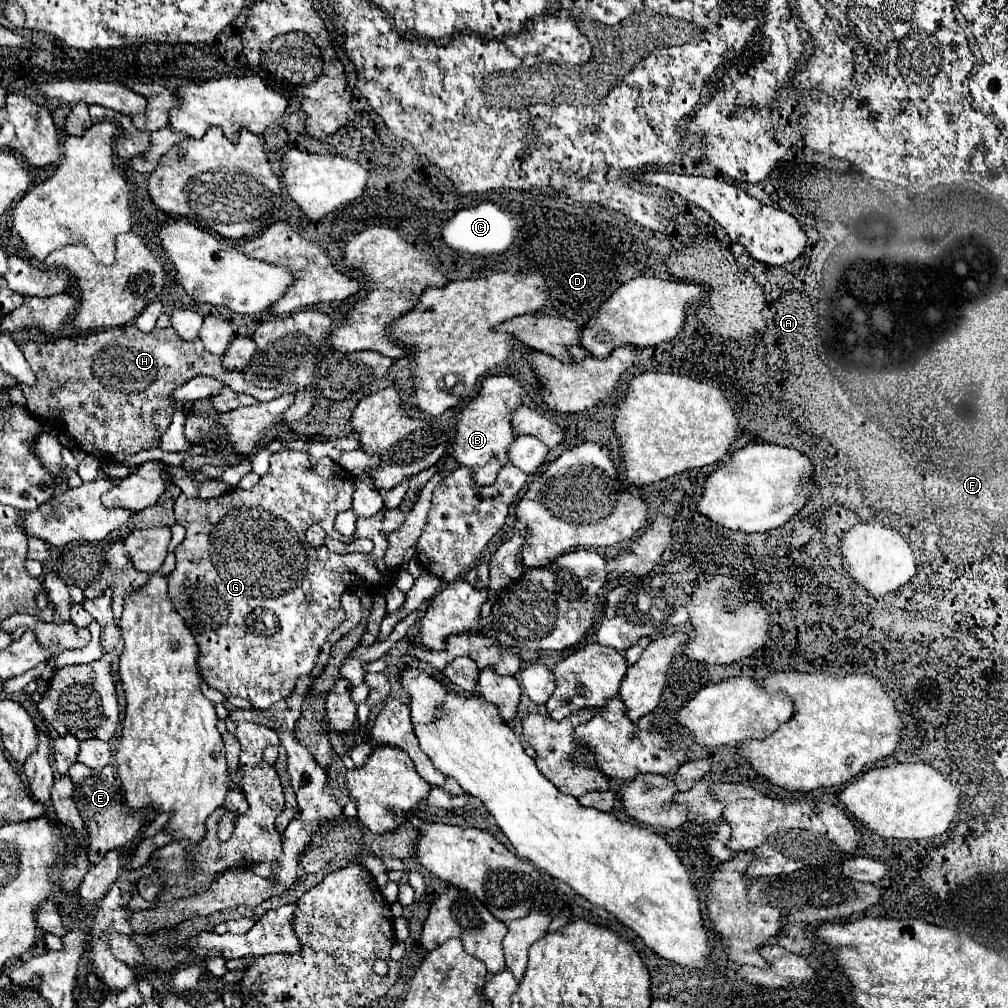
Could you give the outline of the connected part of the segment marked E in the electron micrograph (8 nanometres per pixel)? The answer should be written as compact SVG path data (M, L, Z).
M75 763L69 769L69 777L75 785L75 793L73 793L75 805L81 811L83 821L89 827L89 835L91 835L89 859L91 859L91 863L99 863L107 851L119 849L119 847L131 843L139 835L139 831L147 825L147 821L143 819L143 813L133 811L129 805L125 805L121 781L111 765L97 771L97 769L85 767L83 763Z

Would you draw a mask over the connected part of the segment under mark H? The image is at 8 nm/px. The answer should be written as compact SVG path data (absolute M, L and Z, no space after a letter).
M125 325L125 327L95 331L89 335L51 339L47 343L29 341L21 345L21 351L27 363L31 365L33 373L37 375L35 387L23 385L23 395L27 399L27 409L31 411L31 415L51 427L57 425L77 443L81 451L95 457L97 461L125 461L127 457L143 449L159 447L161 435L171 425L171 415L173 415L171 395L191 377L197 375L215 377L233 391L251 395L257 401L271 401L273 397L279 397L283 393L299 391L297 385L281 385L277 389L261 389L259 385L251 385L245 381L243 373L223 369L223 357L207 353L207 349L203 349L203 343L199 339L185 341L171 327L169 329L155 327L151 333L141 333L135 325Z

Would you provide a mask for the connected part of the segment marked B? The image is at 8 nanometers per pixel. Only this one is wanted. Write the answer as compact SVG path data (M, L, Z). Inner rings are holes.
M487 377L481 385L481 393L477 395L477 399L473 399L467 405L467 409L459 415L453 455L461 465L471 469L477 485L493 485L499 469L503 469L503 465L509 463L507 449L511 447L511 441L515 441L517 437L509 417L519 405L523 405L523 387L515 377Z

